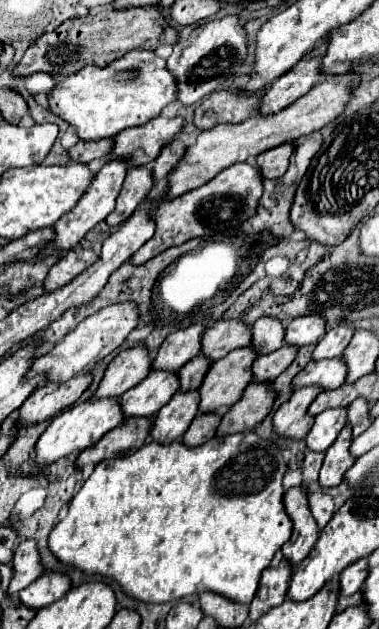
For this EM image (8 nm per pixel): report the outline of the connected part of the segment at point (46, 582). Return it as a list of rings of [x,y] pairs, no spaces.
[[[44,571],[38,581],[30,583],[28,587],[24,587],[18,597],[22,599],[24,605],[28,605],[30,609],[42,609],[46,605],[50,605],[52,601],[58,601],[60,597],[64,597],[64,593],[72,587],[72,581],[66,573],[56,573],[56,571]]]

